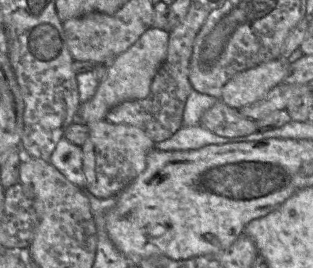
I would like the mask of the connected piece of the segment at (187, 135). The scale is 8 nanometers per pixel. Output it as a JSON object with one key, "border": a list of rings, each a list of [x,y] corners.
{"border":[[[197,124],[190,127],[182,127],[169,139],[156,143],[155,148],[160,151],[190,151],[197,150],[207,145],[222,145],[244,141],[247,136],[226,138],[218,136],[205,127]]]}

